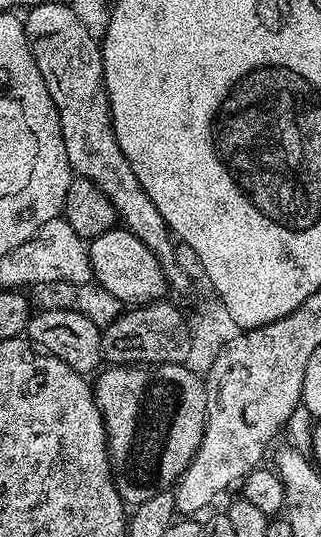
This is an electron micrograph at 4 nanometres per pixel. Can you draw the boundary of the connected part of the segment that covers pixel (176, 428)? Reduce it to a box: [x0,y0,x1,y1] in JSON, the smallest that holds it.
[95,363,206,507]

